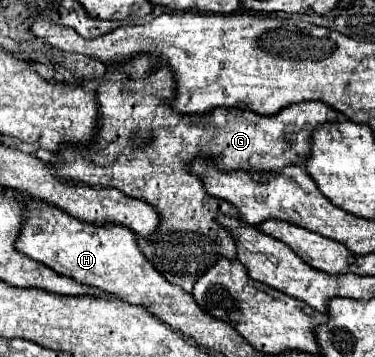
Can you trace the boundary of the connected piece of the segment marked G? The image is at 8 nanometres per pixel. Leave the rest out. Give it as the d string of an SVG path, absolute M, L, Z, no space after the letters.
M134 57L130 65L118 65L114 67L106 79L98 87L98 103L102 103L100 109L100 137L98 145L94 149L82 149L82 153L74 153L74 149L66 149L66 153L60 153L62 161L54 163L56 173L70 181L80 181L88 185L102 185L102 187L116 187L128 197L144 199L150 205L154 205L162 215L162 225L158 227L158 233L154 237L142 239L138 237L138 245L146 259L160 271L164 277L180 285L184 291L192 291L194 281L202 277L220 257L226 257L230 261L236 259L236 243L224 225L216 221L218 215L230 215L234 219L240 219L240 213L234 205L228 205L224 199L212 197L206 193L202 179L192 173L190 165L194 159L210 159L218 169L226 171L280 171L288 165L302 165L306 161L306 155L310 153L312 133L318 125L336 121L338 113L320 103L320 101L302 101L294 103L286 109L282 109L276 115L258 115L254 111L242 111L242 109L214 109L204 115L182 115L176 113L166 101L174 95L174 79L170 69L162 65L162 61L154 61L154 57Z

